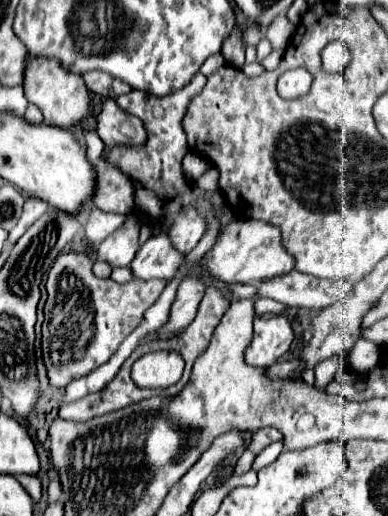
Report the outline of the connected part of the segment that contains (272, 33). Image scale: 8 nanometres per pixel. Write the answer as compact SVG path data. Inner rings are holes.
M277 17L273 25L267 29L267 39L273 41L275 49L285 49L295 33L295 27L287 21L287 17Z

